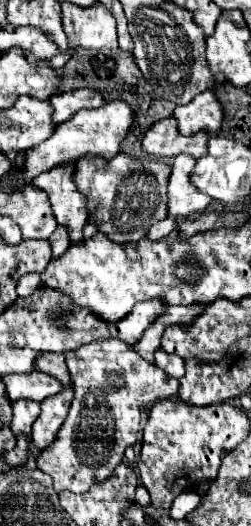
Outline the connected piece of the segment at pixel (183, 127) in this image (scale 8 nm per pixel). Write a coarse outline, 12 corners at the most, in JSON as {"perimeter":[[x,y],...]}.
{"perimeter":[[214,92],[178,106],[178,132],[216,134],[222,106]]}

